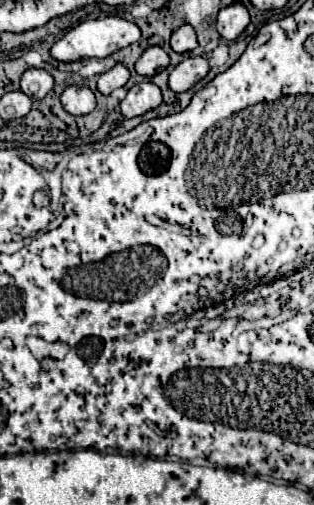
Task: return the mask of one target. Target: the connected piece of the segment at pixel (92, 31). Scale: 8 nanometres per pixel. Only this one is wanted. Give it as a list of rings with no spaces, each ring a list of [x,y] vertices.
[[[107,16],[103,20],[83,22],[77,28],[69,30],[61,40],[57,40],[53,44],[51,56],[59,62],[77,62],[77,60],[85,60],[85,58],[107,58],[113,52],[137,42],[139,38],[141,38],[141,32],[139,32],[137,24],[133,24],[125,18],[119,18],[119,16]]]

